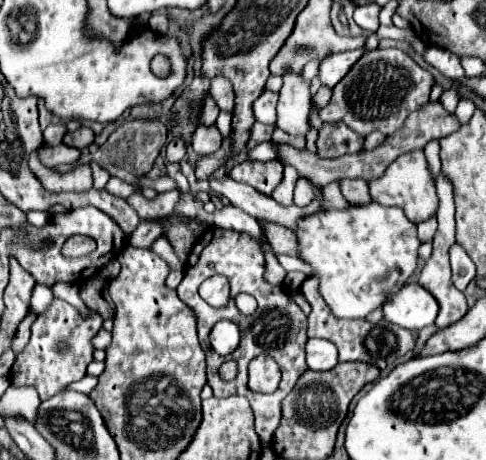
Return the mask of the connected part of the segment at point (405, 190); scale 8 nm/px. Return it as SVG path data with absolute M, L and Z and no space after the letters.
M423 149L399 155L385 173L373 181L369 181L369 195L375 203L381 205L393 205L401 207L411 223L421 223L437 215L437 193L435 193L435 183L433 183L433 173L427 165L427 159L423 155Z

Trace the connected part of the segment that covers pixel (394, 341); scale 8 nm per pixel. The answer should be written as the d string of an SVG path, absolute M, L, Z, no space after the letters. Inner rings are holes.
M313 277L305 279L305 283L301 285L301 291L313 307L313 311L309 315L307 333L333 341L339 349L339 359L343 363L361 361L361 363L369 363L369 365L375 365L381 371L385 371L385 369L391 369L399 359L403 359L415 347L415 337L411 331L405 331L403 327L397 327L393 323L385 323L383 319L379 323L369 323L367 319L337 319L329 311L325 299L321 299L321 293L317 291L317 279L313 279ZM371 325L373 325L373 341L371 341Z

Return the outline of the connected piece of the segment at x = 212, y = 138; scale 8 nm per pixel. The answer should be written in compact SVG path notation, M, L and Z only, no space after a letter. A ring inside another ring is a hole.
M199 125L197 131L193 133L191 145L193 145L195 153L199 153L199 155L211 155L211 153L215 153L219 149L221 141L223 141L223 137L221 137L217 125L213 125L213 127Z

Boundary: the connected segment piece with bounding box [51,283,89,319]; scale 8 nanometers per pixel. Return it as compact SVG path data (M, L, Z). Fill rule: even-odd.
M55 283L51 289L53 289L53 293L55 293L57 299L63 299L63 301L71 303L71 305L79 311L79 315L81 315L83 319L89 317L89 309L85 307L85 303L81 303L79 287L77 287L77 285L71 285L71 283Z

